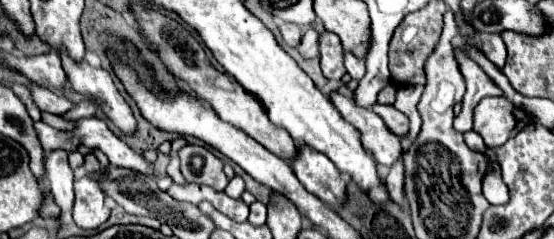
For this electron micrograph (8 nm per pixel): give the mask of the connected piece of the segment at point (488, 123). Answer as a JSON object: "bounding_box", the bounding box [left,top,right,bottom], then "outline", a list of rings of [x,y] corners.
{"bounding_box":[473,98,528,146],"outline":[[[484,98],[474,108],[473,130],[478,132],[486,146],[502,146],[510,134],[516,134],[528,124],[526,114],[506,98]]]}

